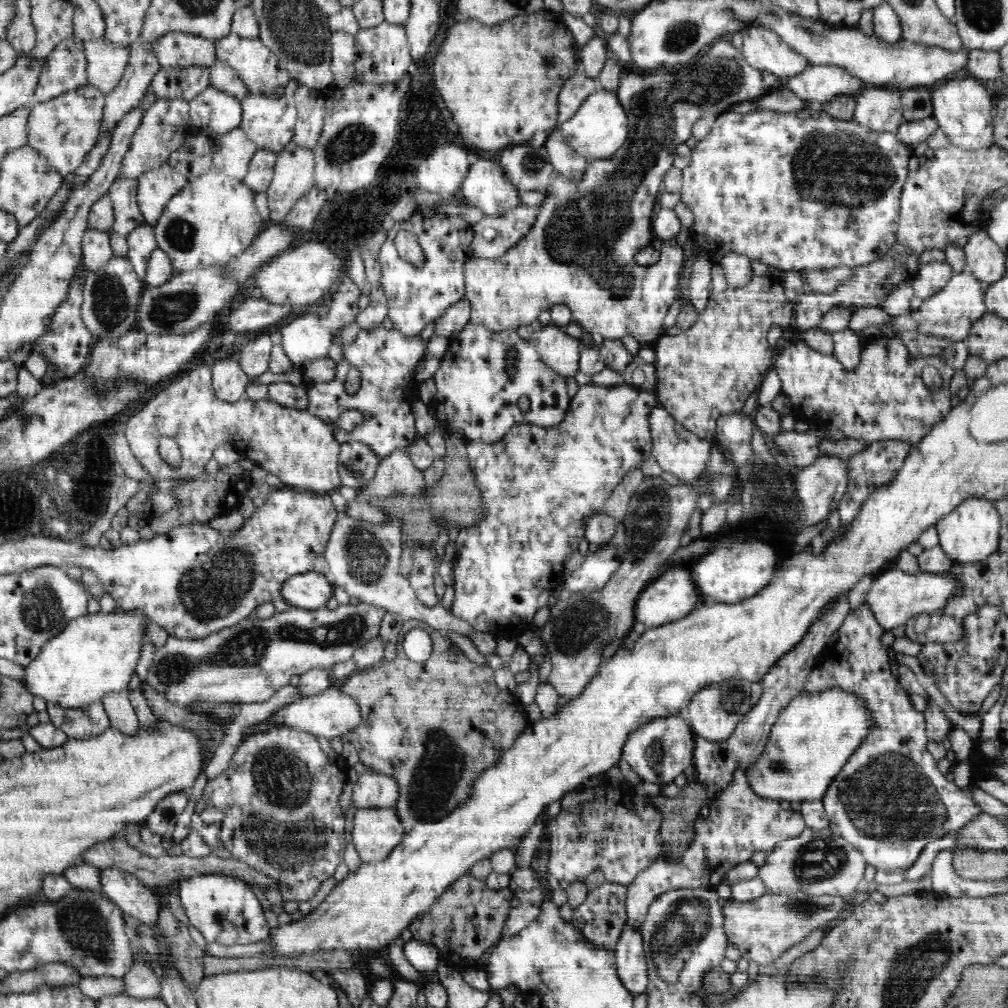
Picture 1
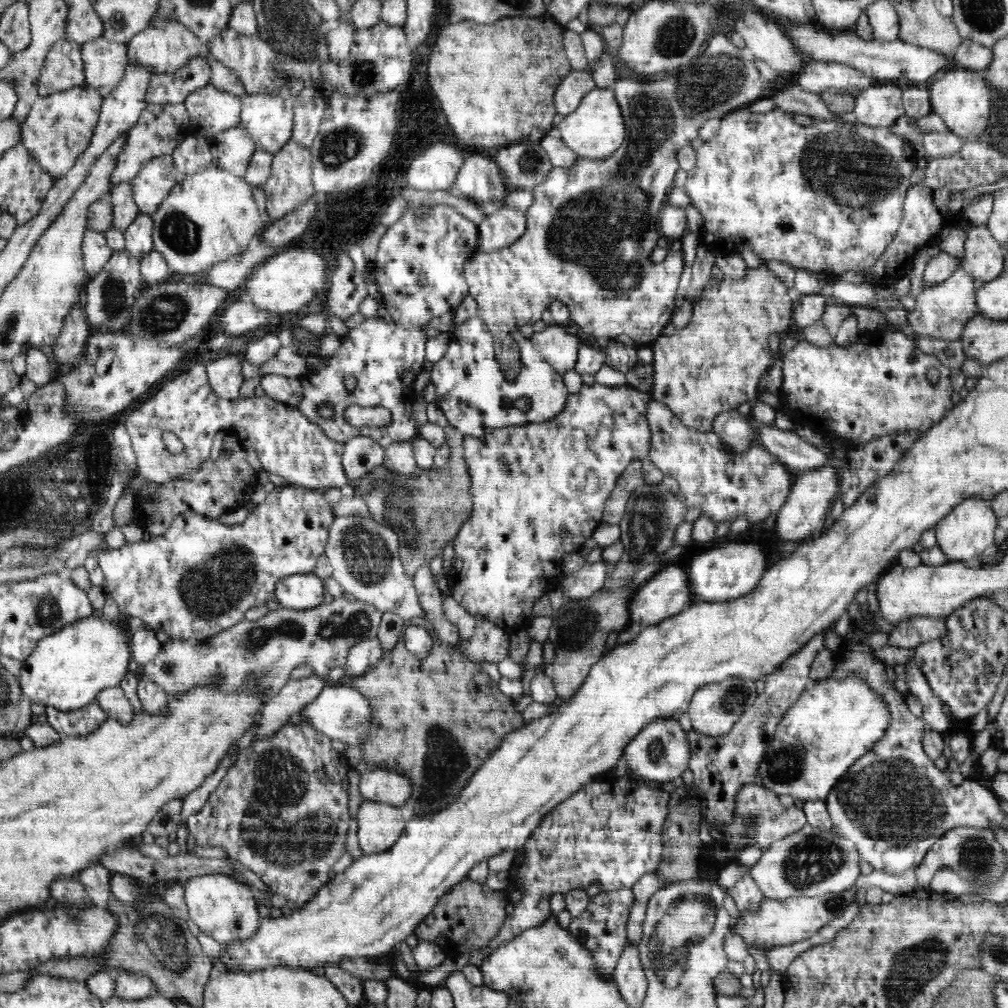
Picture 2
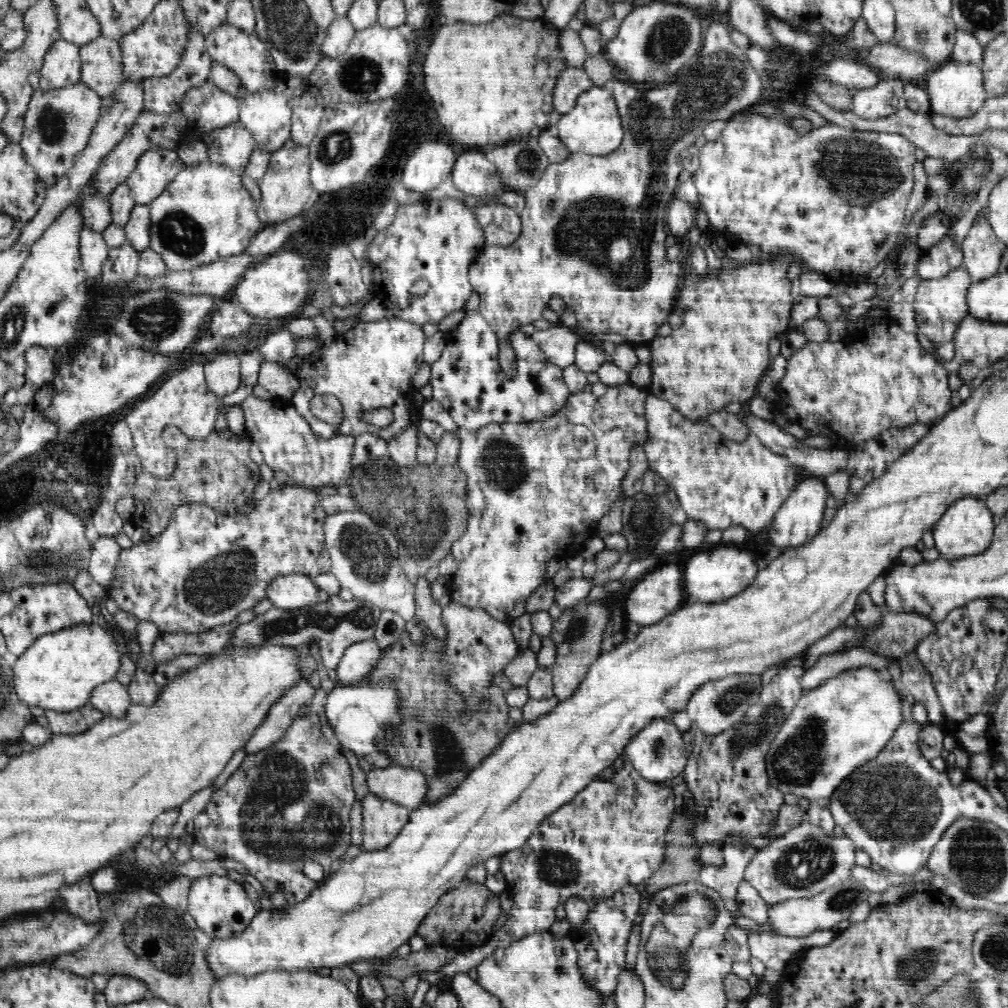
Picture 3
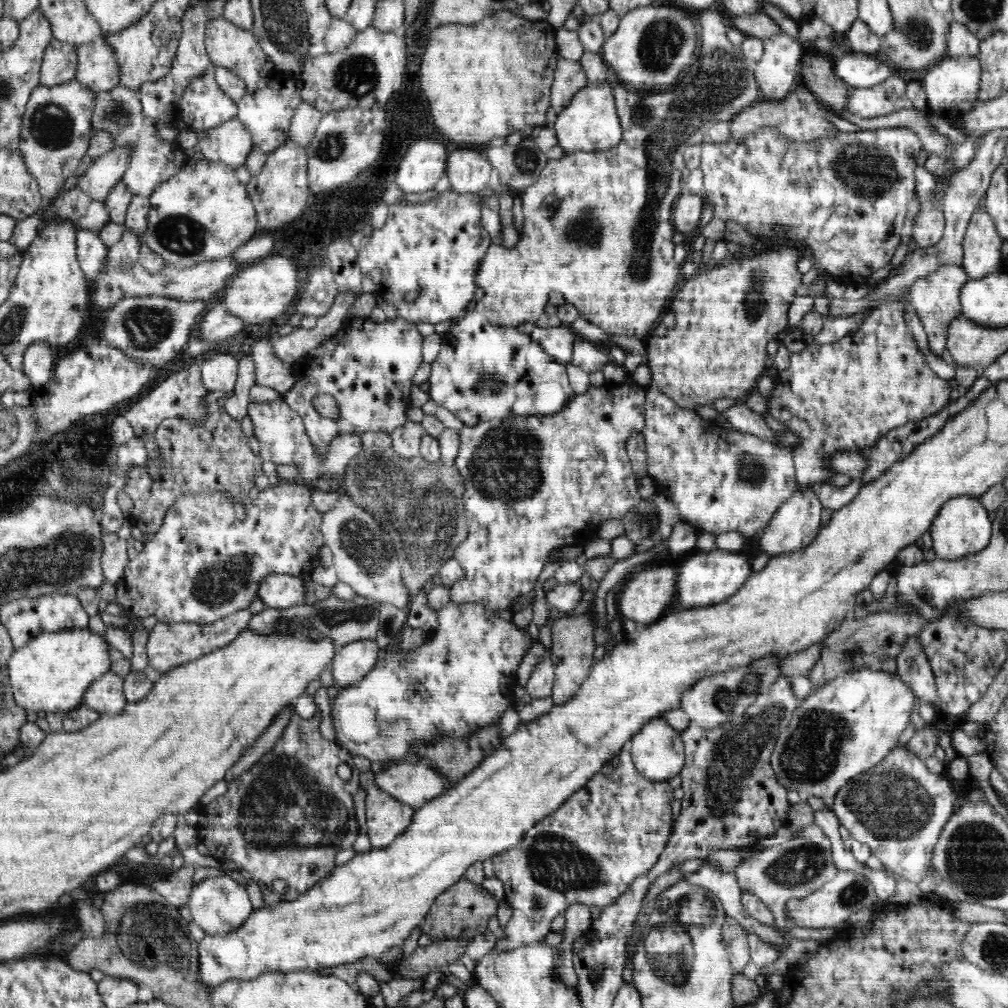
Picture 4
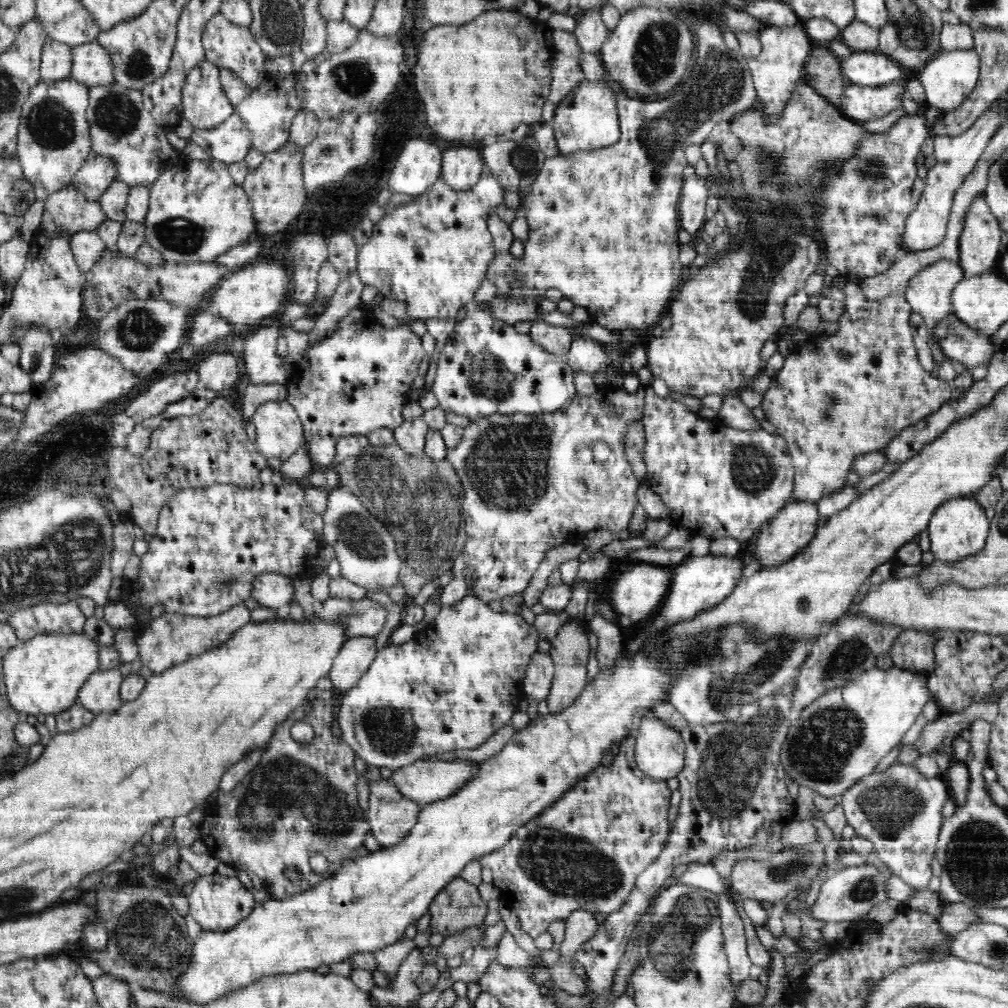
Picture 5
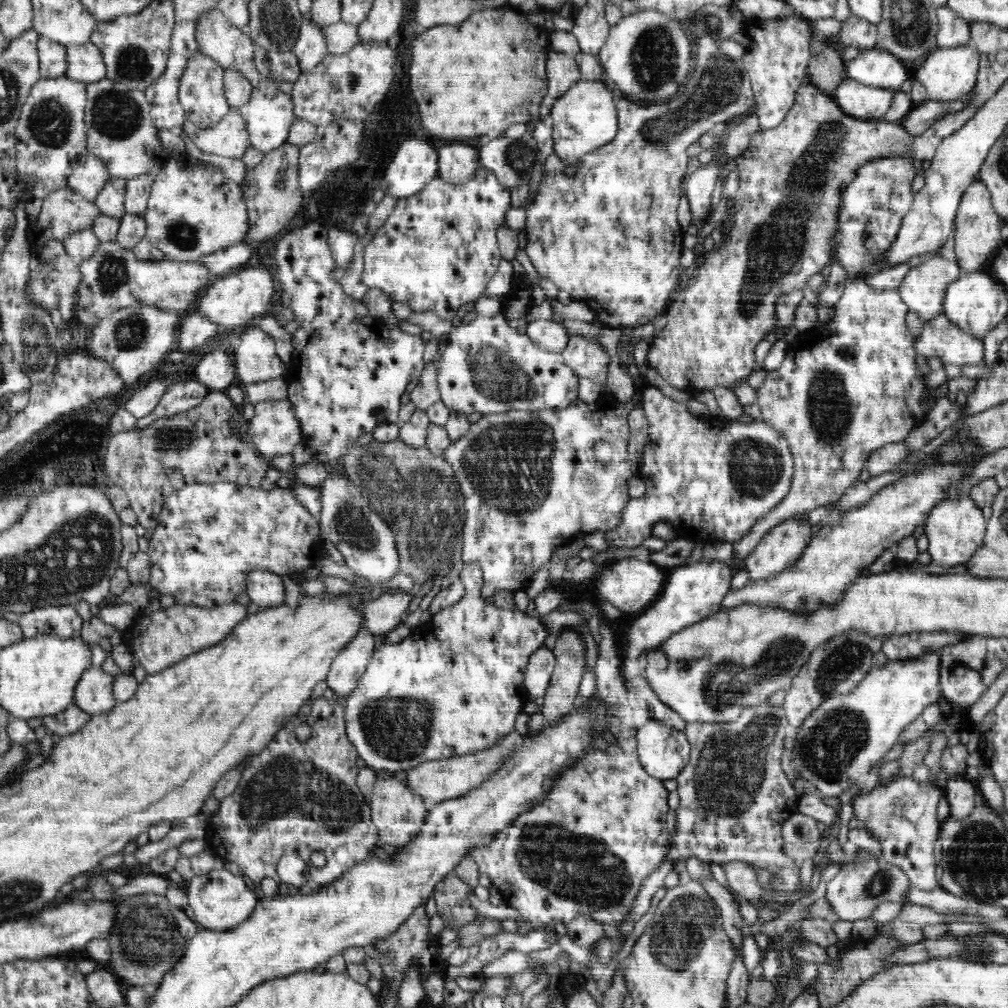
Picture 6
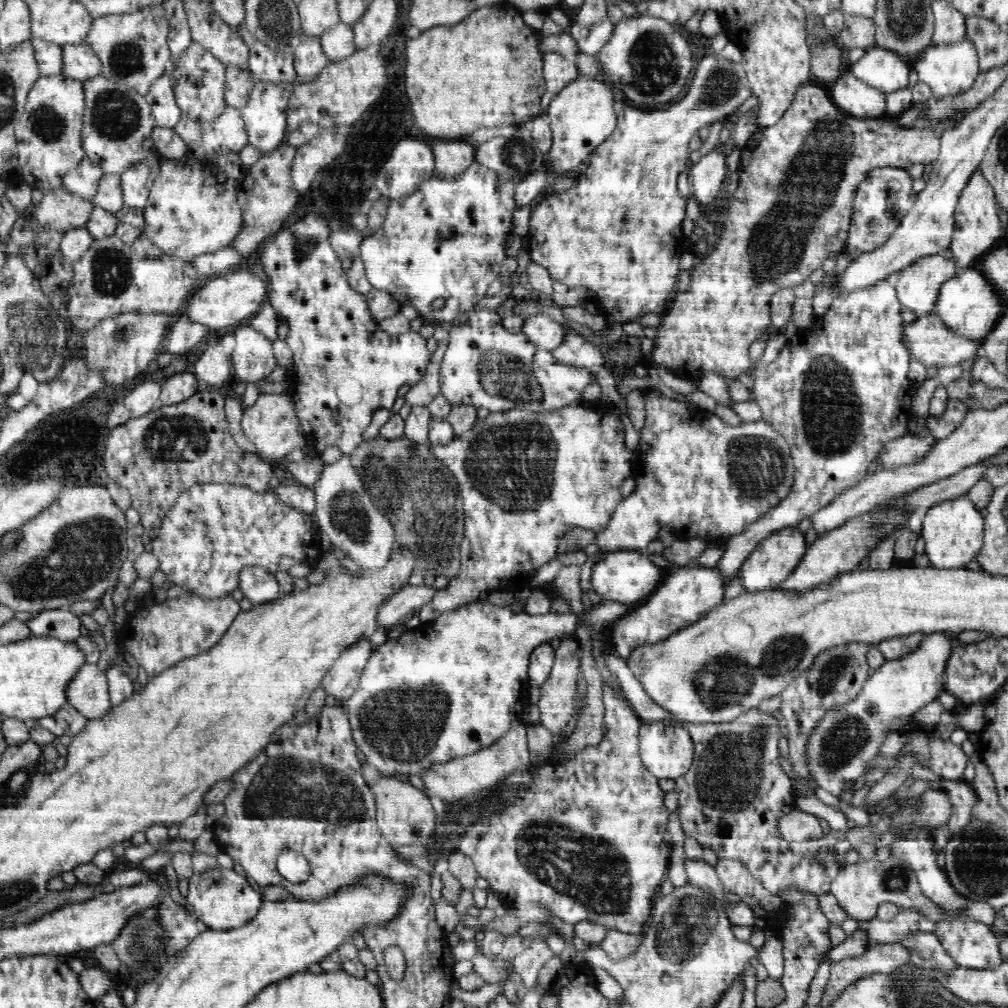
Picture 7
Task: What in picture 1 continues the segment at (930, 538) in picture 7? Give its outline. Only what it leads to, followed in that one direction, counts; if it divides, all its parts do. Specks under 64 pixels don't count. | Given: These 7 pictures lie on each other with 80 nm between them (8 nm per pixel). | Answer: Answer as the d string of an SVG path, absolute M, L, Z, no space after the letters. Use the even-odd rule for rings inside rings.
M984 499L964 500L953 512L948 513L936 524L940 538L939 545L955 563L974 563L986 560L1000 545L1003 532L1000 515L992 501Z

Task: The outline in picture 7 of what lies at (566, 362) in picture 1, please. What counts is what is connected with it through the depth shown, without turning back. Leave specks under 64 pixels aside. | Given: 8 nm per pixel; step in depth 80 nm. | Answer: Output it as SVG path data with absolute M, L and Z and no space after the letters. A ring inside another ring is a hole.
M541 313L524 318L522 328L530 342L547 351L552 351L562 344L566 331L566 327Z

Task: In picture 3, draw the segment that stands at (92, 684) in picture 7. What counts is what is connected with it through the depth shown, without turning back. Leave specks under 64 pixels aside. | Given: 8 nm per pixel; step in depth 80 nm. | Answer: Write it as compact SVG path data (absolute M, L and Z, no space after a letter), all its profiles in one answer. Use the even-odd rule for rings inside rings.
M115 678L110 682L102 682L92 690L89 700L92 706L104 716L115 718L124 717L130 705L133 704L128 695L128 689Z

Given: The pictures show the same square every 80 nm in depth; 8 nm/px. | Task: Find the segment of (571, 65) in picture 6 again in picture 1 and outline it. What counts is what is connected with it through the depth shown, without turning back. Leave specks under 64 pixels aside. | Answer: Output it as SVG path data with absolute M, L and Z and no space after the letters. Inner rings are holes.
M583 69L577 71L574 76L568 77L564 86L560 88L560 96L558 96L560 104L558 104L557 123L568 121L584 100L598 89L598 83L588 78Z

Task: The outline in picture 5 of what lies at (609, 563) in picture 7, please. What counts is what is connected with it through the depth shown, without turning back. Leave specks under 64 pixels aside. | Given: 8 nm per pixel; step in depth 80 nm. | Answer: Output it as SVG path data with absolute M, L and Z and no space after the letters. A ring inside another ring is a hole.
M643 561L636 566L628 566L610 584L612 590L608 592L609 603L617 614L627 615L634 623L640 623L658 609L658 606L665 600L671 580L672 571L667 567L652 566L652 563Z

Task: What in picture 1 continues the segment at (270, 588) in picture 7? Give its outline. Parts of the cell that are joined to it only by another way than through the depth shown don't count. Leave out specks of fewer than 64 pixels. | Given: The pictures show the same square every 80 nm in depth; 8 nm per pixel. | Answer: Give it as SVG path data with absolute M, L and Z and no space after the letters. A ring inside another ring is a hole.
M315 571L290 576L281 585L280 594L292 608L308 611L327 606L334 595L333 582Z

